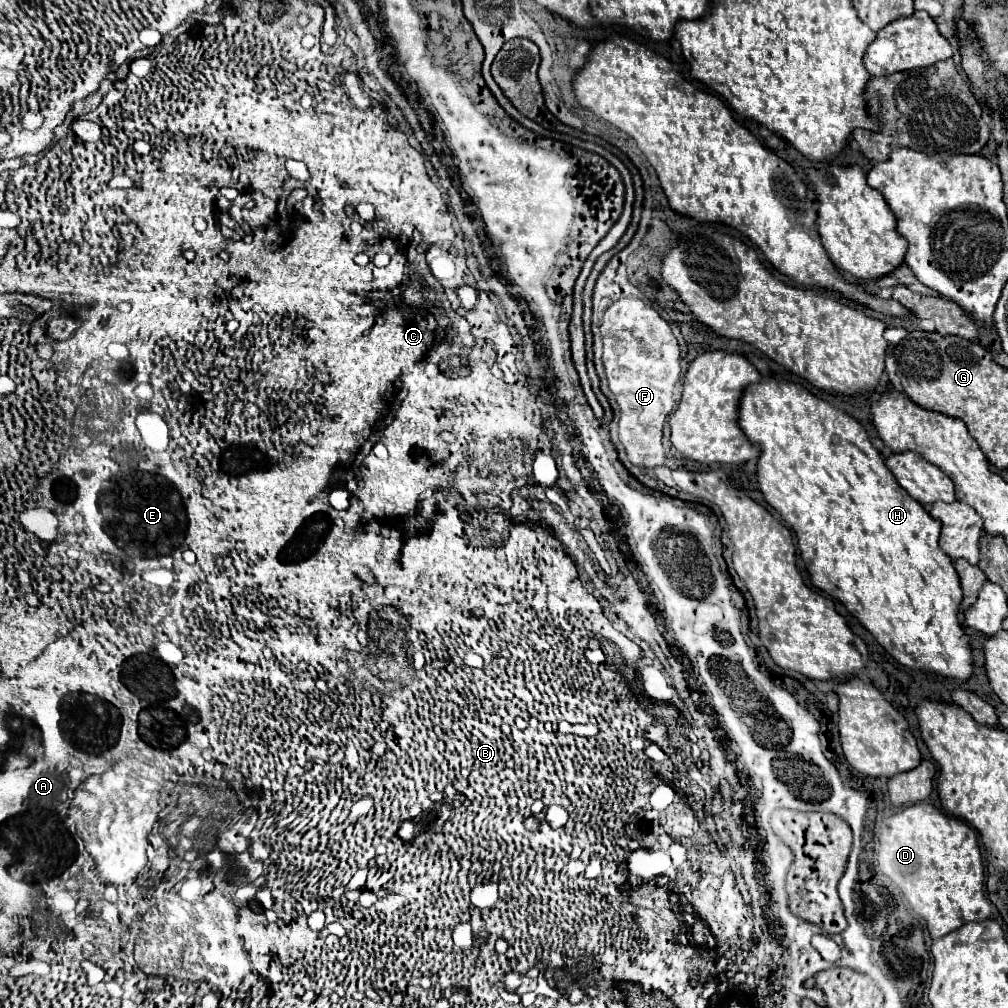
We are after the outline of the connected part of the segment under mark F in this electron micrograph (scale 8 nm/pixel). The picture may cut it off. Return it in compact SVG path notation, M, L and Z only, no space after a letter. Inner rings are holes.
M640 298L616 300L604 312L600 334L604 344L602 362L610 390L620 406L620 442L632 464L640 468L656 468L666 462L662 428L666 416L674 410L672 390L680 378L680 346L670 324Z

